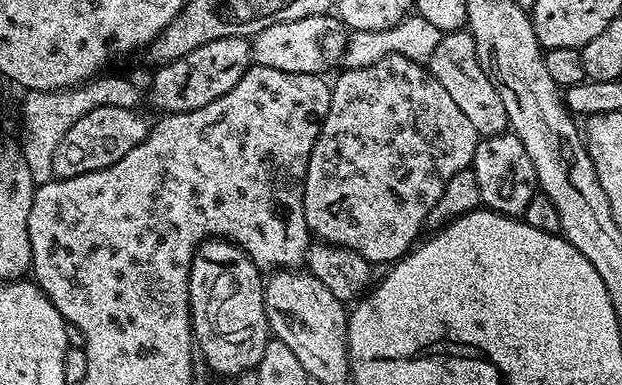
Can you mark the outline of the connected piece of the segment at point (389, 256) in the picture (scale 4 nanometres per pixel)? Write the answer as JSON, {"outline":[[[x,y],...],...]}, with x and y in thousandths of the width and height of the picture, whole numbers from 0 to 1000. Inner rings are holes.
{"outline":[[[609,148],[590,166],[596,169],[584,169],[579,179],[555,182],[532,221],[529,299],[523,299],[519,327],[510,351],[503,392],[497,403],[497,444],[490,455],[487,478],[490,579],[514,629],[527,636],[548,636],[555,647],[574,652],[585,673],[598,683],[608,683],[608,678],[633,683],[659,657],[669,629],[675,623],[674,603],[683,595],[686,564],[696,548],[696,538],[703,538],[703,517],[709,517],[722,465],[728,465],[735,444],[757,436],[757,416],[764,410],[773,358],[754,314],[754,299],[748,299],[746,288],[728,268],[728,255],[715,226],[675,161],[659,158],[650,148]]]}

